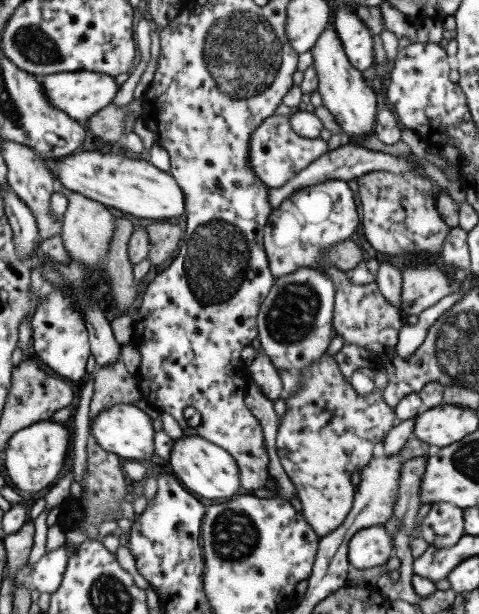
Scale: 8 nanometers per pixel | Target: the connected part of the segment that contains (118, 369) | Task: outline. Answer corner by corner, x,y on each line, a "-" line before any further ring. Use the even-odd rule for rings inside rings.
121,359
96,371
93,377
89,422
95,415
118,404
136,404
141,398
136,376
131,376

